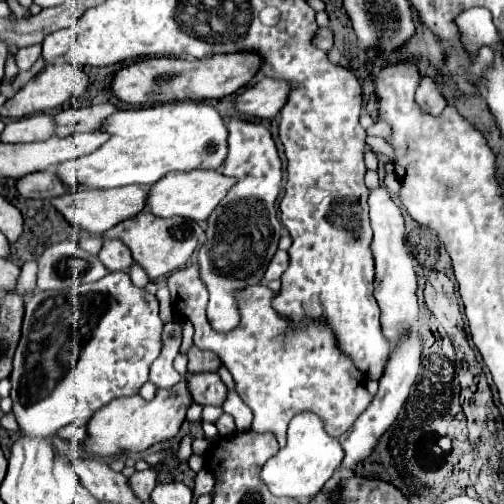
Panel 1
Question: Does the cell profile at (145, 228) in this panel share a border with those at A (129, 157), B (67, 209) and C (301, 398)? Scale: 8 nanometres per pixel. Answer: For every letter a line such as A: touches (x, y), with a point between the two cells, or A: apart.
A: apart
B: touches (122, 221)
C: touches (175, 269)

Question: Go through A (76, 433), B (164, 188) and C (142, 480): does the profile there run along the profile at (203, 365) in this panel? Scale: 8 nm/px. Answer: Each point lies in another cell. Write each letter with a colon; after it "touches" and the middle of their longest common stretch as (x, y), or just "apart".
A: apart
B: apart
C: apart

